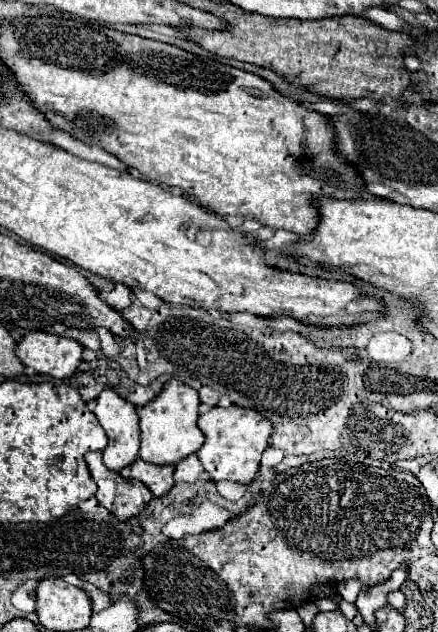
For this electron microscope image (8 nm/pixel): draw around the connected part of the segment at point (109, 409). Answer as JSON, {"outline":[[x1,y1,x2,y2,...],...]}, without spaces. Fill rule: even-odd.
{"outline":[[105,389,97,397,95,415,109,437,109,445,103,449,103,463,111,471,121,471,123,467,129,467,139,455,139,425,137,425,139,417,135,413,135,405,125,401,123,397,119,397,113,389]]}

